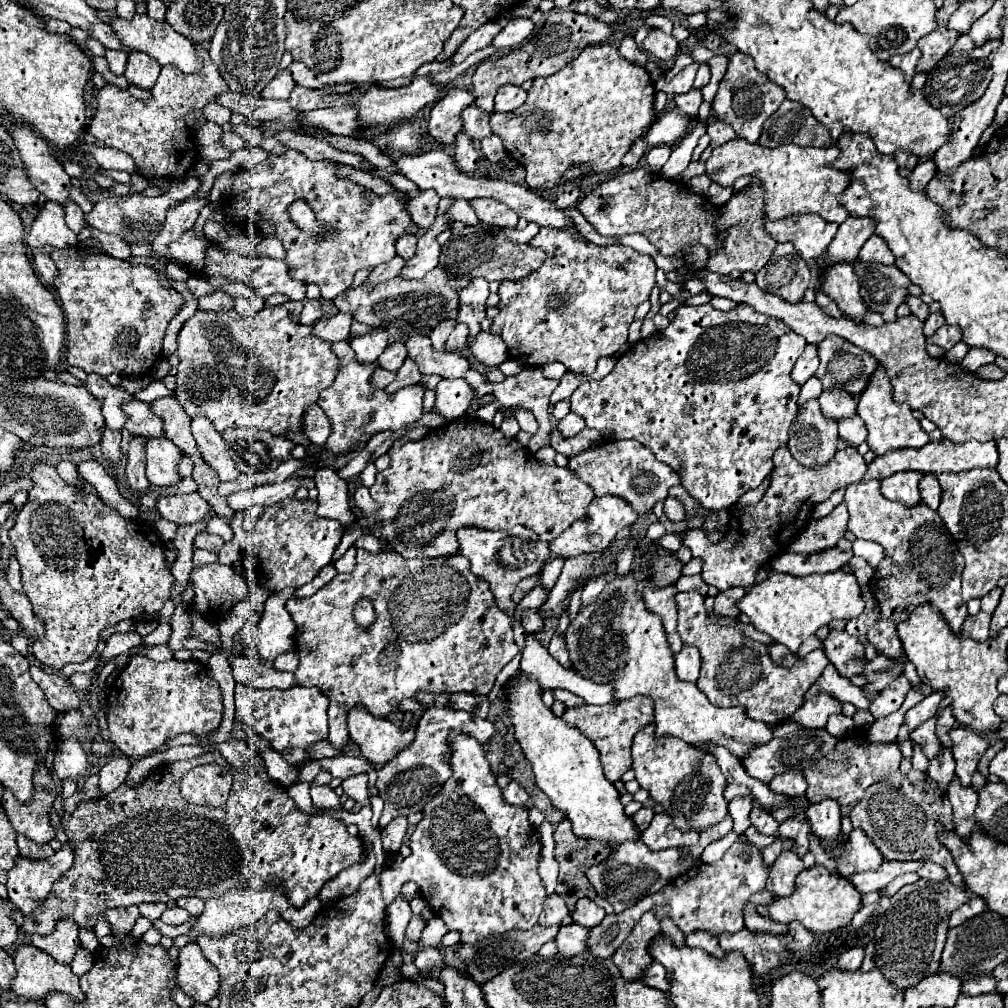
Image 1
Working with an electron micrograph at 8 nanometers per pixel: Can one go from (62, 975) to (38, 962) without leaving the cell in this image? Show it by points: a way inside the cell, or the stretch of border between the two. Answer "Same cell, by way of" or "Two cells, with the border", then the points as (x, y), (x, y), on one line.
Same cell, by way of (50, 971)

